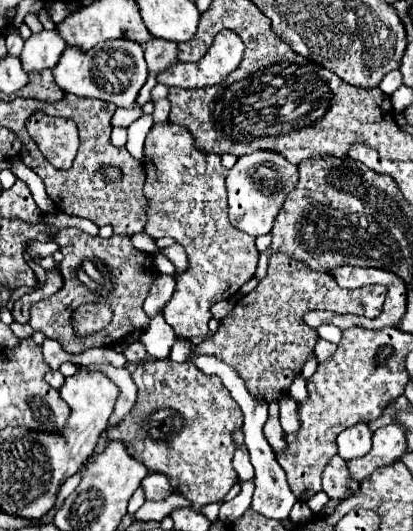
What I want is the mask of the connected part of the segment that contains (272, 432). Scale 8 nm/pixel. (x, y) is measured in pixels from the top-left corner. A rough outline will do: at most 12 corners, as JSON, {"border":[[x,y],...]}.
{"border":[[269,403],[265,437],[275,453],[285,451],[279,403]]}

